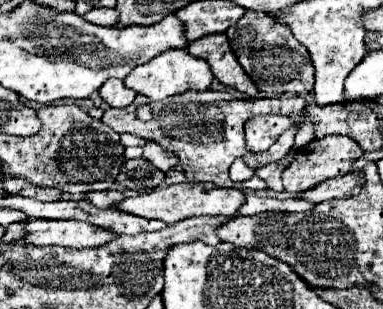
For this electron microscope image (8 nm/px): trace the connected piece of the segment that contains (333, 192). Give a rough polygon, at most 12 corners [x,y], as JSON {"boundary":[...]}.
{"boundary":[[358,174],[326,180],[300,198],[320,204],[358,196]]}

